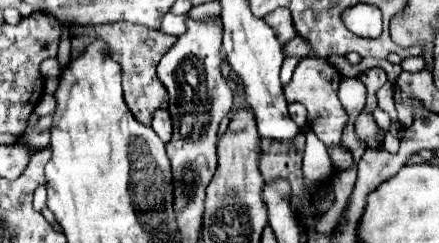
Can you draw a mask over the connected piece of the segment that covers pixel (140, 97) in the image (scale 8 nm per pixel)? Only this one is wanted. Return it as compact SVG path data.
M105 24L105 26L71 26L71 58L77 58L85 46L93 40L93 38L101 38L107 44L107 54L121 64L121 76L123 76L123 98L127 108L131 110L131 114L135 116L137 122L149 126L153 112L159 108L169 106L169 96L165 94L155 68L157 62L175 42L177 36L159 32L159 30L151 30L147 26L139 26L139 24Z

